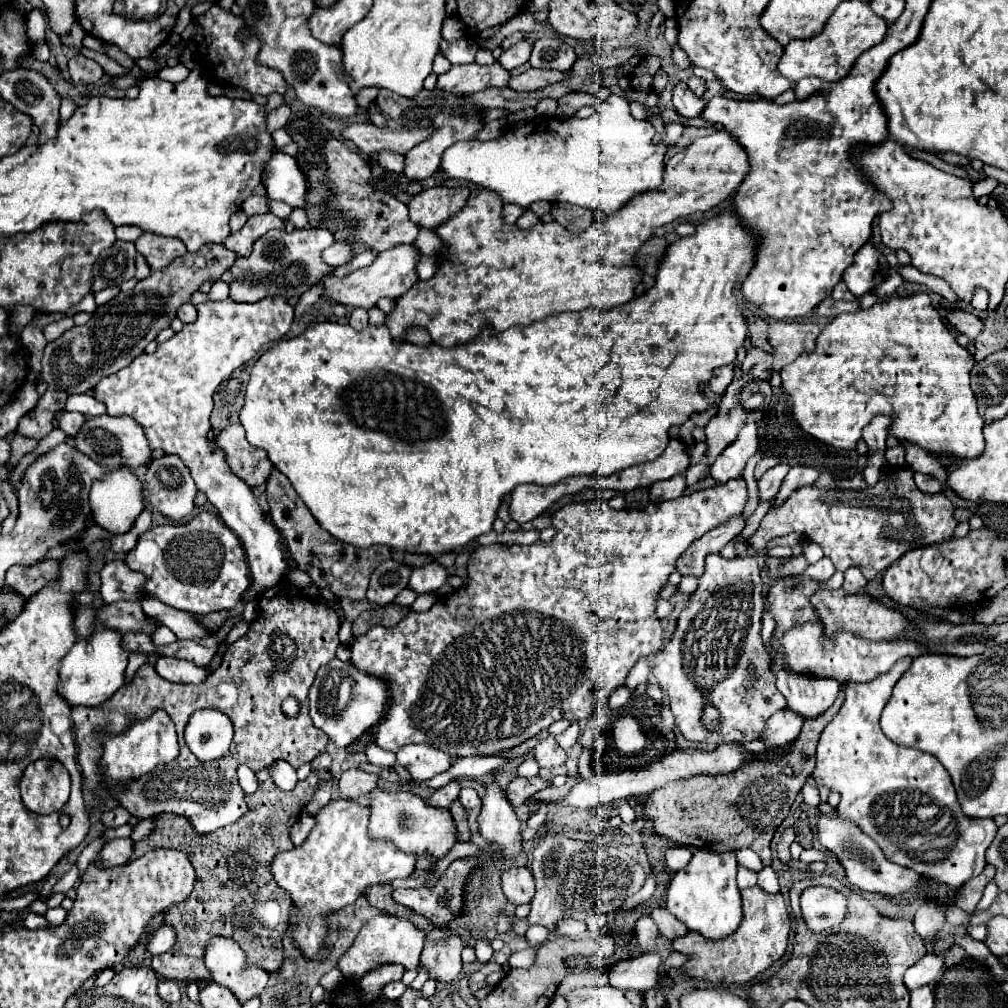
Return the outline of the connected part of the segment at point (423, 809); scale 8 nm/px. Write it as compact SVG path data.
M371 791L371 819L369 819L369 835L373 839L395 839L397 847L417 857L429 853L437 859L445 857L447 851L457 843L455 821L447 809L435 809L425 805L425 801L413 793L385 793Z

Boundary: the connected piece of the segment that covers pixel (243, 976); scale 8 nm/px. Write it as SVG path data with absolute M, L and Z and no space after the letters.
M227 937L211 939L205 953L205 967L211 971L211 979L233 991L241 1003L261 993L269 981L269 971L249 965L239 943Z

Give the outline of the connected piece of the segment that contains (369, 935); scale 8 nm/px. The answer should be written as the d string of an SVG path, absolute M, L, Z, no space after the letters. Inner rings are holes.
M387 913L377 915L363 925L363 929L355 937L353 945L349 947L349 951L345 955L341 955L337 969L347 979L361 979L367 971L373 971L375 967L387 965L387 963L397 963L397 965L403 965L405 969L417 969L425 937L427 935L423 931L419 931L407 919L397 919L397 917L387 915Z

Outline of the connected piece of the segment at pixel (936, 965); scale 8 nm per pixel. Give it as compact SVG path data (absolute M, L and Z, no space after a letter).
M925 953L915 965L911 973L905 973L905 985L909 991L923 987L923 985L933 985L939 981L943 971L943 959L935 953Z

